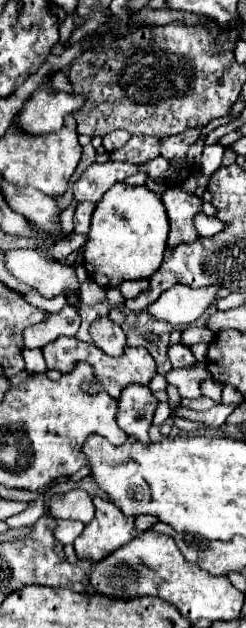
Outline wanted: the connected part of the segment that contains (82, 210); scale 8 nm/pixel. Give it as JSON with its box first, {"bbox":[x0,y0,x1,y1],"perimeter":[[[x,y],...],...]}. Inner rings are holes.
{"bbox":[74,202,96,234],"perimeter":[[[80,202],[78,204],[76,214],[74,214],[74,232],[76,234],[88,234],[94,208],[96,208],[96,204],[90,204],[90,202]]]}

